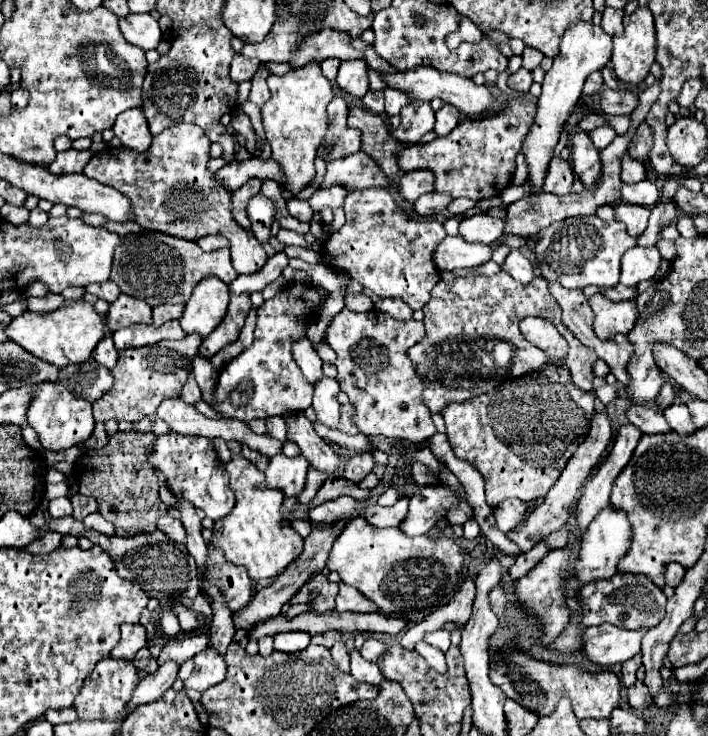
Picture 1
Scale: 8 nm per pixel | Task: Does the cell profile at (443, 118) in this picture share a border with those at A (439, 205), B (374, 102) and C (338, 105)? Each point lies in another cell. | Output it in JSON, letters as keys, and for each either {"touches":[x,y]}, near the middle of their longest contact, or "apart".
{"A":"apart","B":"apart","C":"apart"}

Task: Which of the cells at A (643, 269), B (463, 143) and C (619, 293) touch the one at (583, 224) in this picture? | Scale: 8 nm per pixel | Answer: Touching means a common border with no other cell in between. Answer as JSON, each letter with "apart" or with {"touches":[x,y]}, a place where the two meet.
{"A":{"touches":[620,262]},"B":"apart","C":{"touches":[609,287]}}

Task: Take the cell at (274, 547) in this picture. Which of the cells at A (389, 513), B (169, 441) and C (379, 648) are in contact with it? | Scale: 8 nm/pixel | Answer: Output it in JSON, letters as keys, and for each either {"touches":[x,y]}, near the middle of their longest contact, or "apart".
{"A":"apart","B":{"touches":[231,490]},"C":"apart"}

